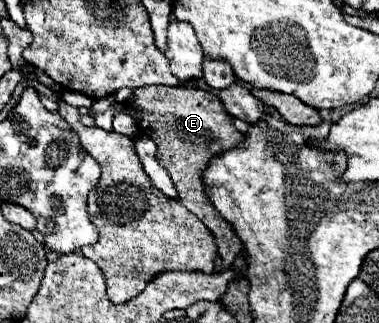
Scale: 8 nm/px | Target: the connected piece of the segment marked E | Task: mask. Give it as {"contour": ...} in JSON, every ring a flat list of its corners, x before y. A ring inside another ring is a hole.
{"contour":[[166,85,140,87,132,89,132,97,128,99,128,103,142,109,138,129,142,135,150,137,158,145,158,161,170,173,178,189,180,203,184,203,186,209,194,213,214,235,214,241,222,255,220,271,230,269,234,259,242,253,244,245,236,231,232,229,232,225,224,217,220,217,212,201,208,201,202,189,200,173,204,171,204,165,208,165,208,161,216,157,216,153,224,153,232,149,232,145,240,145,244,135,234,127,222,101,214,93,198,87,166,87]]}

